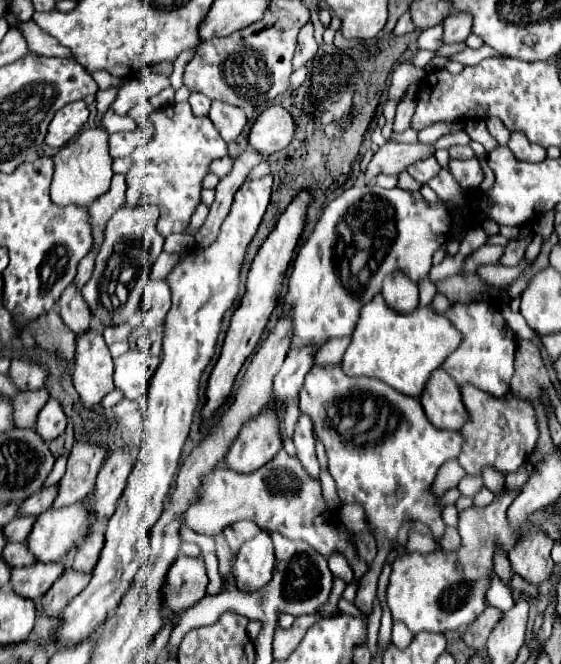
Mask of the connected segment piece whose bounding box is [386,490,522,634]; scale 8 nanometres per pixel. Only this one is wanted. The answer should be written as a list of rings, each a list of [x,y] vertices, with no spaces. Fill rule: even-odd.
[[[506,490],[496,494],[494,502],[486,508],[468,508],[460,512],[460,536],[462,548],[458,552],[432,552],[432,554],[418,554],[410,552],[408,556],[402,554],[392,562],[390,584],[386,588],[386,602],[392,612],[392,618],[404,622],[414,634],[428,630],[428,632],[448,632],[448,630],[462,630],[476,616],[486,608],[486,586],[488,586],[488,572],[492,570],[492,556],[496,542],[510,550],[522,532],[512,532],[506,510],[512,500],[518,496],[518,490]]]

